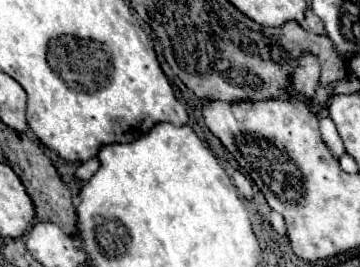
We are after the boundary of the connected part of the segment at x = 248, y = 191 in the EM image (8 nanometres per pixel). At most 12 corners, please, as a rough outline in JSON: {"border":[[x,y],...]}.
{"border":[[236,171],[232,183],[238,195],[246,201],[252,201],[254,191],[252,183]]}

